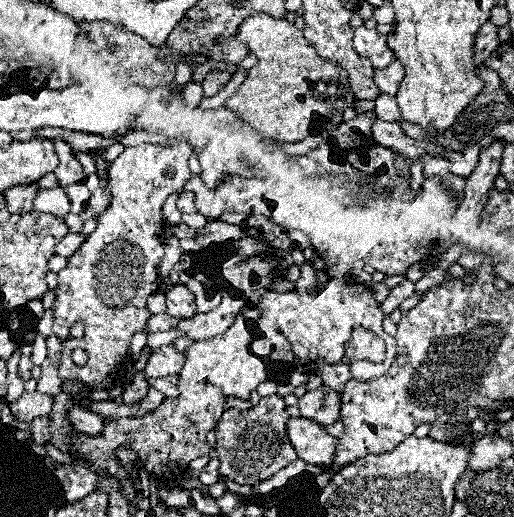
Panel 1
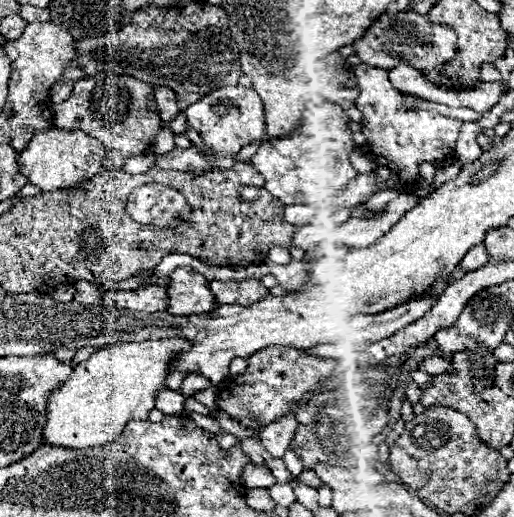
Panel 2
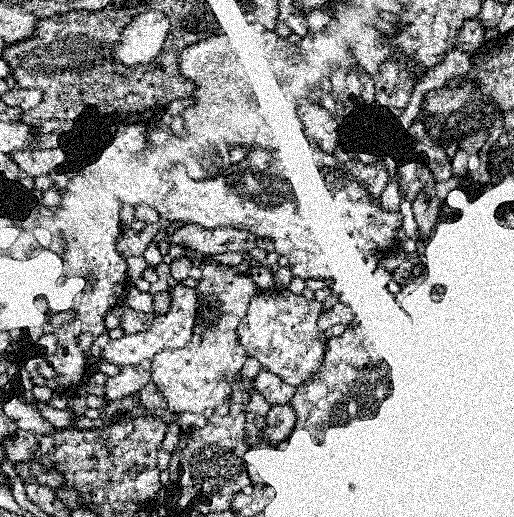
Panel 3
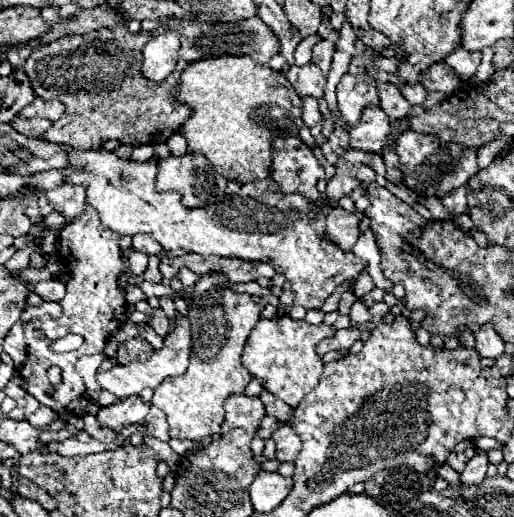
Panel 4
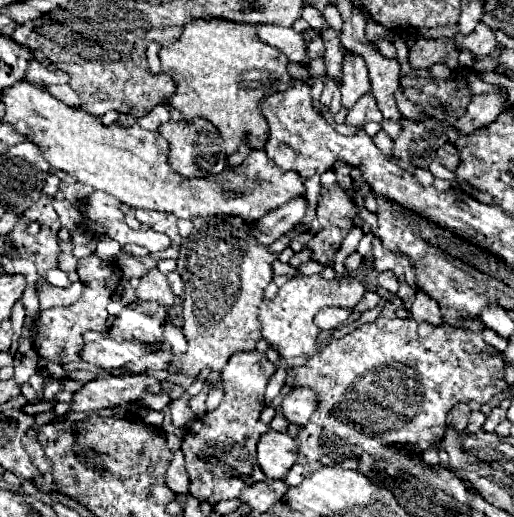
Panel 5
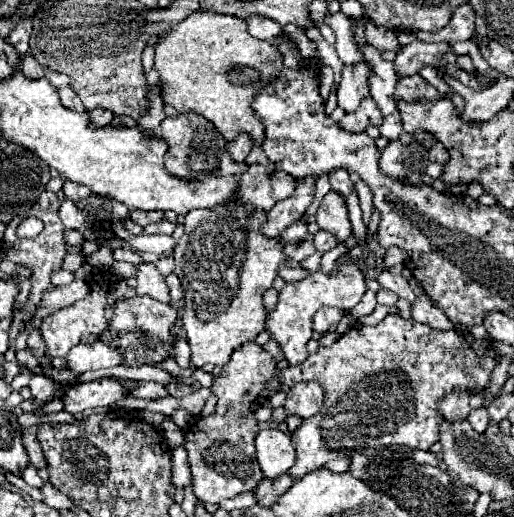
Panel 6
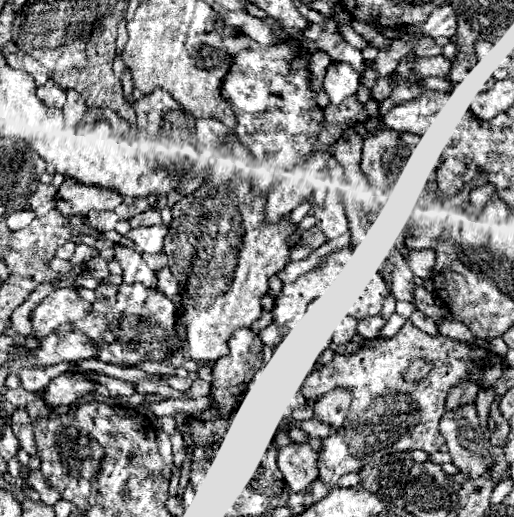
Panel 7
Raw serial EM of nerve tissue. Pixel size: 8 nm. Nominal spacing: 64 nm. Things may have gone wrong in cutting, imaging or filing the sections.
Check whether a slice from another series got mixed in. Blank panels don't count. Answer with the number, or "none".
2

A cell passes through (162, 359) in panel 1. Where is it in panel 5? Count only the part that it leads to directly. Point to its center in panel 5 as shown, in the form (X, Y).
(102, 393)

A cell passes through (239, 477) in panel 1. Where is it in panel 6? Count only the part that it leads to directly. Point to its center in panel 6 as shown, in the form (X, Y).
(213, 444)

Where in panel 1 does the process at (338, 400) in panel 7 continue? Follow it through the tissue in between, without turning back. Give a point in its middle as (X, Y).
(323, 405)

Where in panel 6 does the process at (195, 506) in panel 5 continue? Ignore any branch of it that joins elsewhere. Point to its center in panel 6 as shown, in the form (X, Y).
(190, 501)

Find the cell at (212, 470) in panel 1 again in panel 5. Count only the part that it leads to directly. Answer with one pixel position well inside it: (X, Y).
(177, 479)

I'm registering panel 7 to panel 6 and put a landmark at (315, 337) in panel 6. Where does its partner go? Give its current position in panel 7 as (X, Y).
(336, 348)

